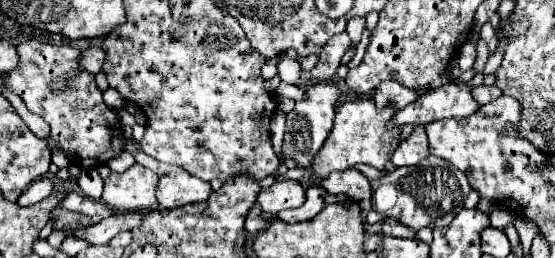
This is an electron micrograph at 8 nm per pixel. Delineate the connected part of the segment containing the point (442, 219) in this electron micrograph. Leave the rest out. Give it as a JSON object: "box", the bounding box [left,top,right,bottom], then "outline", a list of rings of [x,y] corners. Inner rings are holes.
{"box":[360,155,471,231],"outline":[[[435,155],[423,159],[423,167],[415,165],[415,167],[395,169],[395,173],[371,181],[371,185],[374,193],[372,199],[360,203],[363,216],[374,210],[401,221],[413,231],[419,231],[423,227],[429,229],[447,227],[451,219],[463,209],[463,203],[471,191],[467,177],[461,171],[455,171],[445,159],[439,159]]]}

